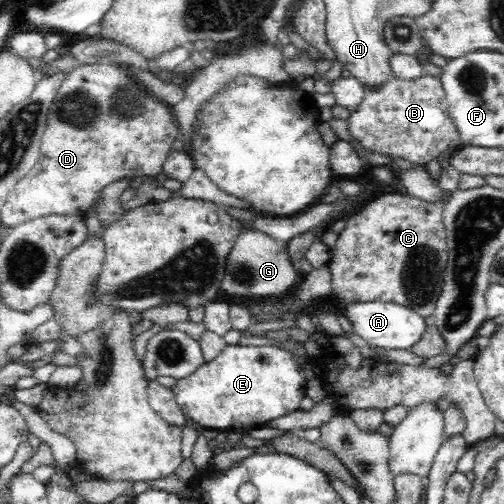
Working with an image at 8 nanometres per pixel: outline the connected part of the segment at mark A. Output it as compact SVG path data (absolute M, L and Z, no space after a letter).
M357 302L344 306L344 310L355 334L363 338L366 343L380 346L380 348L410 350L427 329L422 315L416 314L410 307L399 305L397 302Z

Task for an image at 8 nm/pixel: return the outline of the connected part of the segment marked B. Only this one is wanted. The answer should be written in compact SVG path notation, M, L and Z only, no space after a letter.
M420 75L416 79L387 79L387 82L379 87L366 88L366 97L358 110L352 113L348 120L348 131L352 137L370 152L378 152L388 157L398 157L414 165L425 166L443 153L452 149L451 155L462 150L459 134L450 115L447 114L447 103L445 102L445 91L439 76Z

